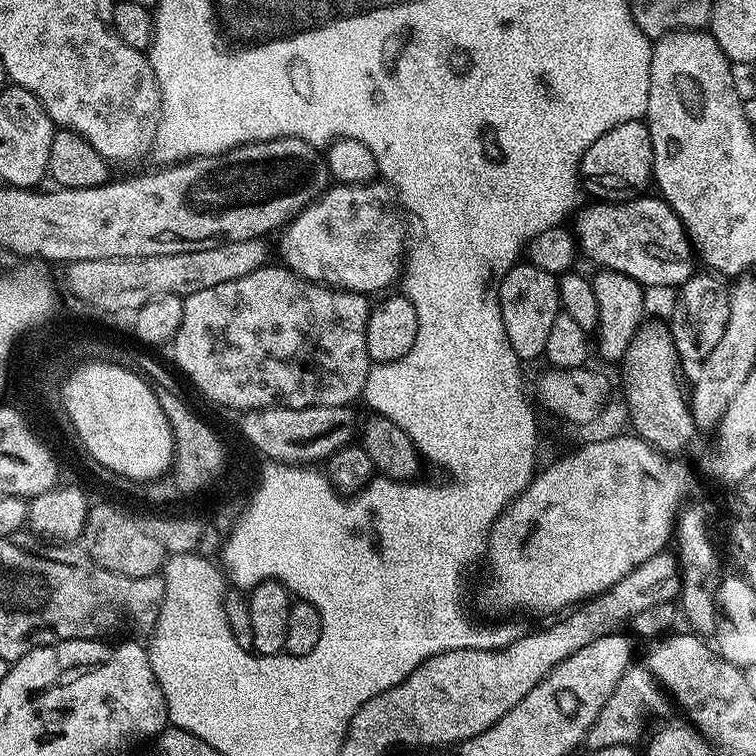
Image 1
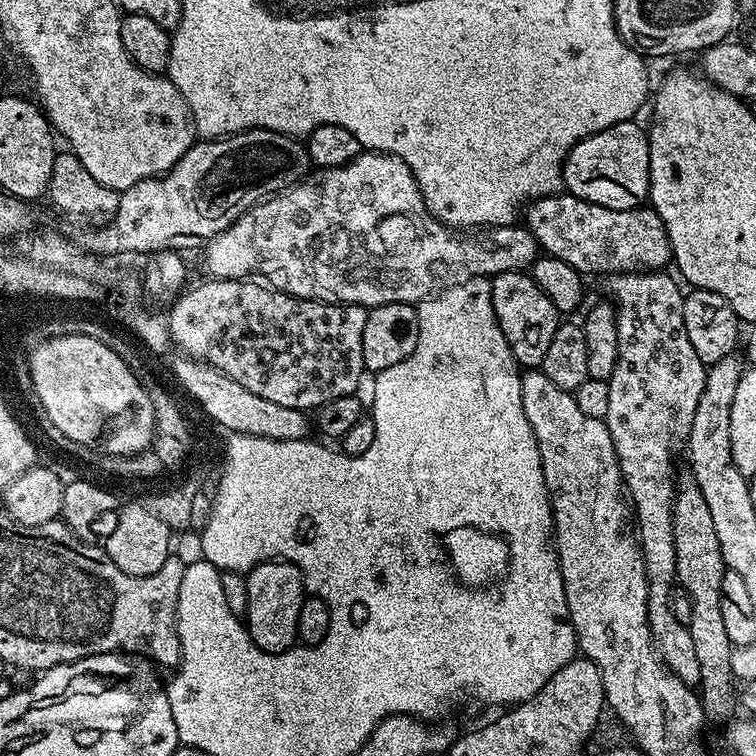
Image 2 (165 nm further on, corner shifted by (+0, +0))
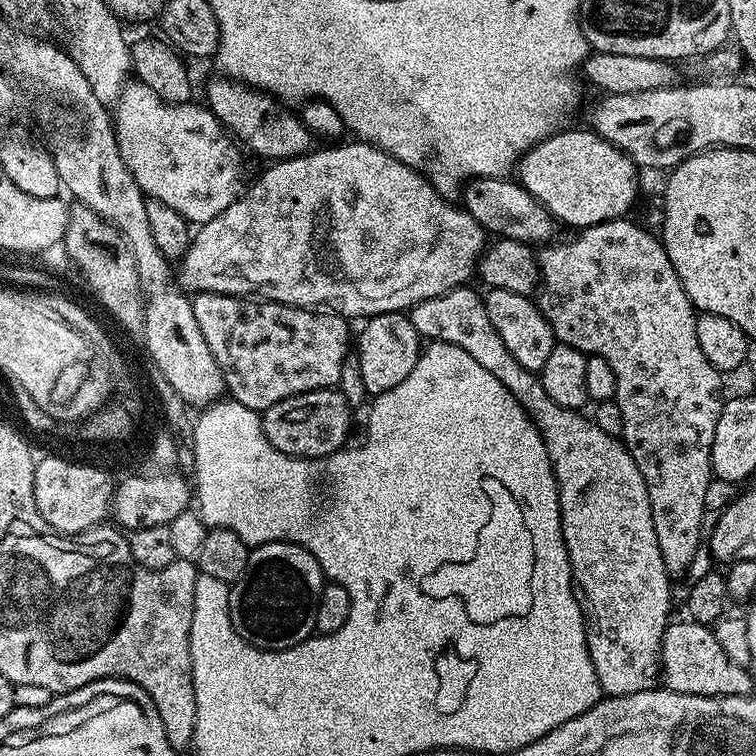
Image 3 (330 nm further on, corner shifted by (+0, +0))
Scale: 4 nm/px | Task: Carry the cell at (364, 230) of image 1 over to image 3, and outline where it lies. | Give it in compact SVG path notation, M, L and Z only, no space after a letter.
M340 142L335 146L320 146L309 150L302 156L295 156L293 160L281 160L273 163L252 185L245 196L237 195L222 214L218 214L210 222L199 225L195 229L192 243L188 246L188 253L179 261L180 284L185 293L217 292L223 296L243 296L245 298L263 298L272 300L276 304L292 304L296 308L312 308L323 306L345 318L364 316L371 318L383 312L404 312L411 310L416 304L429 300L435 296L445 296L452 288L467 285L468 280L477 271L485 251L484 227L474 218L461 210L455 203L442 199L434 190L434 186L421 172L415 172L398 158L388 152L375 148L372 144L363 142Z

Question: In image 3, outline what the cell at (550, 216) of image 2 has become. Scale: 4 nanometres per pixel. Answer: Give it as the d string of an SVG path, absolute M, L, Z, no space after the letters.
M493 178L490 180L474 180L463 191L463 211L469 212L484 227L485 233L505 240L520 240L524 244L544 246L556 232L557 221L548 207L541 204L536 197L524 189L523 184L512 178Z

